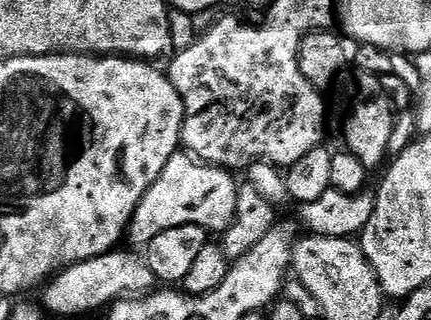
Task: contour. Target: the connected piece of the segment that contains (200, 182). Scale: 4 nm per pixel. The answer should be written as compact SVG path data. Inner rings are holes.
M188 153L173 155L171 161L167 161L167 169L159 173L159 181L155 181L143 201L139 201L129 222L128 242L133 242L134 248L144 249L163 229L184 223L199 225L210 233L225 232L237 215L239 183L233 179L236 179L234 172L226 168L210 167Z

